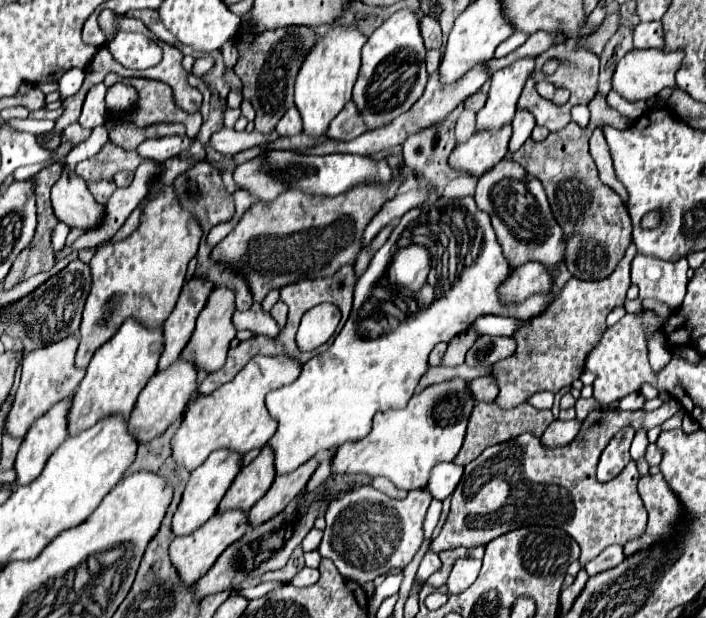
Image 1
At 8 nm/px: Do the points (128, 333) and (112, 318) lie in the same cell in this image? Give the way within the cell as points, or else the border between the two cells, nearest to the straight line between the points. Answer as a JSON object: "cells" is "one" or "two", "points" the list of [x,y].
{"cells":"two","points":[[86,369],[95,352],[113,338],[127,318],[136,318],[139,322],[152,329],[162,327]]}

